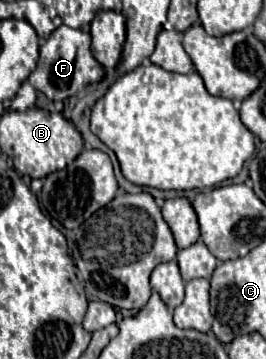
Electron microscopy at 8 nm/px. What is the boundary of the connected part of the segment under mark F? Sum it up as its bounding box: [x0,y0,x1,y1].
[28,25,104,101]

